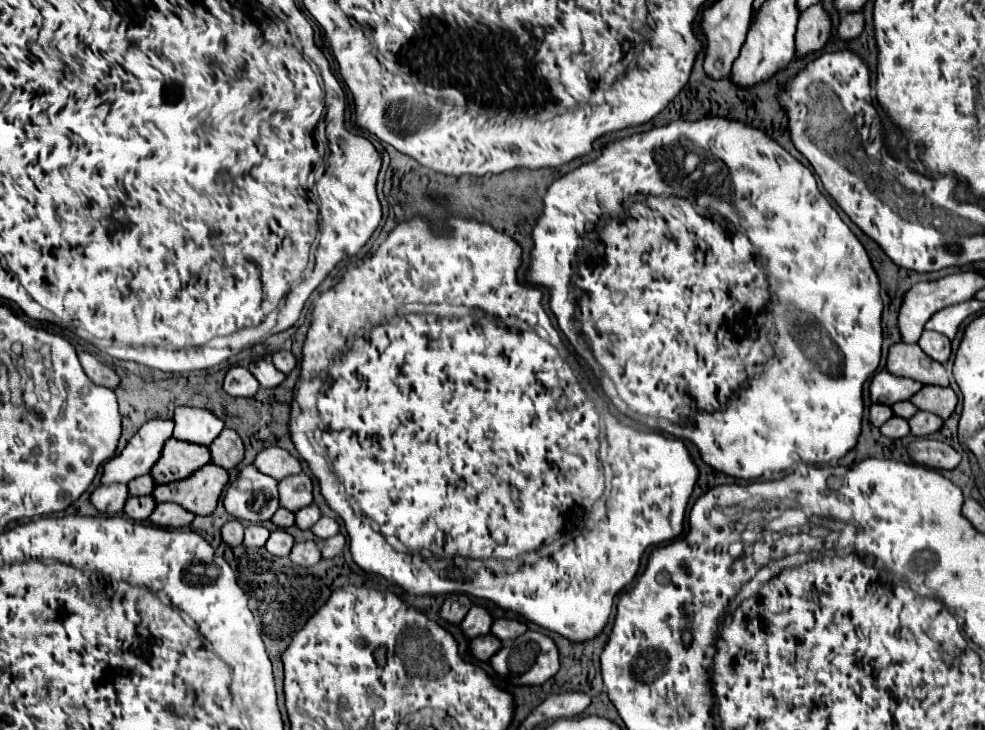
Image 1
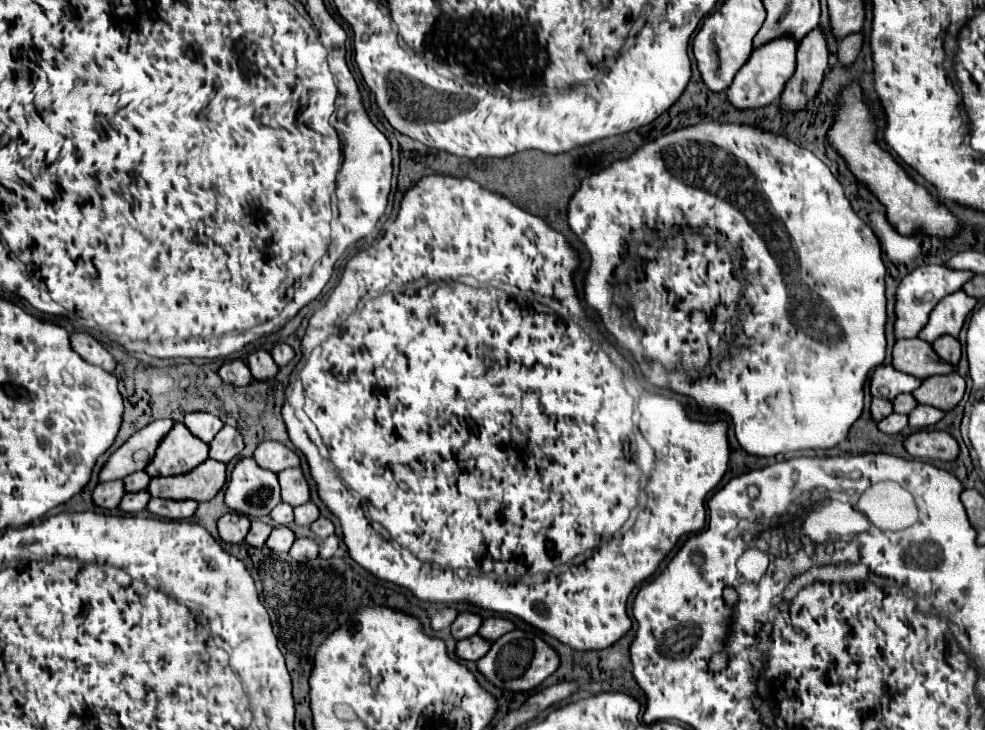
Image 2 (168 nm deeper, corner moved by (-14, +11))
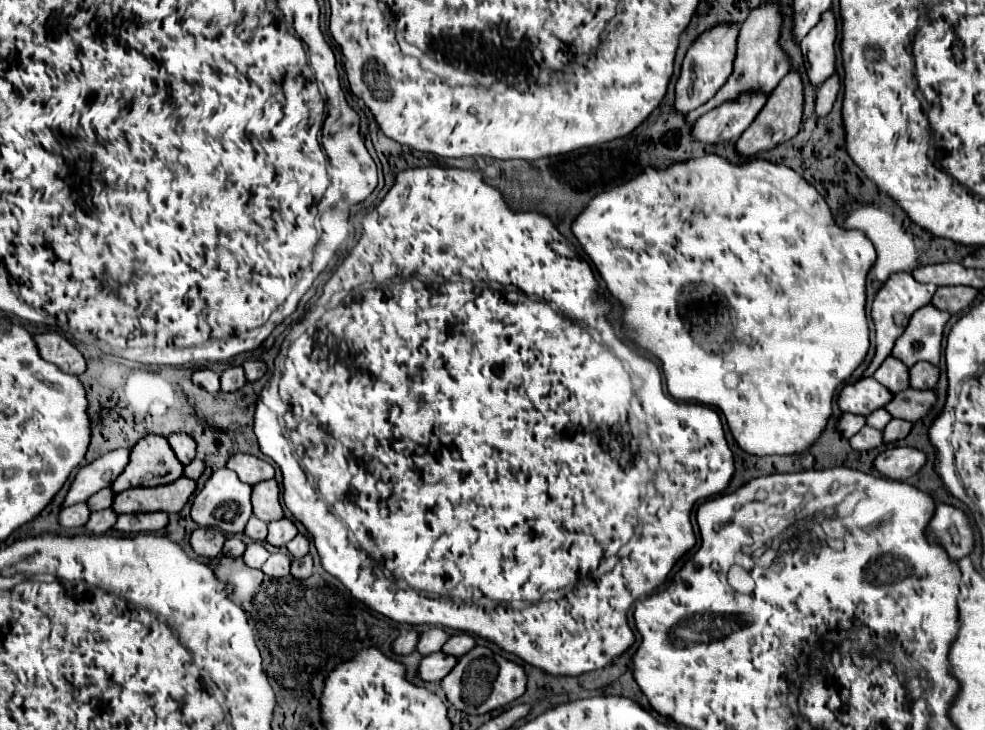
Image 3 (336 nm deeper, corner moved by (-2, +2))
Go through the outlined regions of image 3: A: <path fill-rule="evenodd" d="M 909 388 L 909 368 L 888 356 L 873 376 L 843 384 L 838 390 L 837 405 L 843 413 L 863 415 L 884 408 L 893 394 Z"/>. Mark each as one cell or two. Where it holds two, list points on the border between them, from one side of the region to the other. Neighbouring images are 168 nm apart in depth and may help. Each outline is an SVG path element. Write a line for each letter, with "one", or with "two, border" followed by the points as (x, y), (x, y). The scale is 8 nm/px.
A: two, border (873, 376), (875, 380), (892, 394)

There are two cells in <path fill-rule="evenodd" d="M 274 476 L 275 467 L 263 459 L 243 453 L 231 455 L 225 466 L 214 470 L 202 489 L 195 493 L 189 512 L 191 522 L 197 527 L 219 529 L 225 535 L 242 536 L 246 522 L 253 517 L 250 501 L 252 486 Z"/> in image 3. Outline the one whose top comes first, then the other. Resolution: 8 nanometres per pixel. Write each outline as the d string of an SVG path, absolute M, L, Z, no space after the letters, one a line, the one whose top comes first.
M243 453L231 455L224 468L234 471L242 483L247 483L250 486L256 485L259 481L273 479L275 476L275 467L269 462Z
M217 468L206 479L206 483L195 493L190 507L191 522L197 527L219 529L225 535L242 536L246 522L253 517L250 496L252 486L242 483L231 469Z

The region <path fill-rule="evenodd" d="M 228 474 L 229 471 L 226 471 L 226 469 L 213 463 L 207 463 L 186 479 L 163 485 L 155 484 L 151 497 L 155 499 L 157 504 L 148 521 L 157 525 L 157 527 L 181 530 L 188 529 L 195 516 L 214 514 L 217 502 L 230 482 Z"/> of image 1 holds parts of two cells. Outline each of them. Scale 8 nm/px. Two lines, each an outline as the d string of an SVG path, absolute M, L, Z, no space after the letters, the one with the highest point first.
M207 463L198 471L174 483L155 484L151 497L159 503L176 503L195 516L214 514L224 490L230 482L229 471Z
M159 503L150 514L149 522L162 528L188 529L195 515L176 503Z

